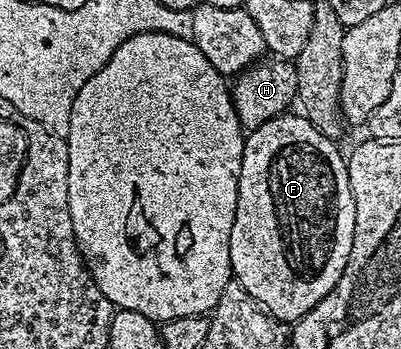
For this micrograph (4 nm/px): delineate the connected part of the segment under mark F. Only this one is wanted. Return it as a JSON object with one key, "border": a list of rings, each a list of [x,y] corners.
{"border":[[[282,114],[269,118],[263,125],[250,129],[246,133],[243,141],[239,189],[237,190],[237,210],[233,218],[233,234],[229,238],[227,247],[229,268],[234,279],[241,286],[245,286],[245,290],[249,290],[249,294],[253,294],[253,298],[258,304],[266,308],[268,313],[280,322],[300,320],[305,314],[309,314],[309,310],[313,310],[313,306],[317,306],[317,302],[321,302],[325,298],[325,294],[329,294],[329,290],[333,290],[333,286],[337,286],[337,278],[341,278],[341,274],[345,270],[345,262],[349,262],[349,250],[353,246],[353,222],[355,221],[353,194],[349,190],[349,174],[344,153],[339,153],[335,149],[336,141],[330,140],[325,134],[318,132],[302,114],[291,115]]]}

